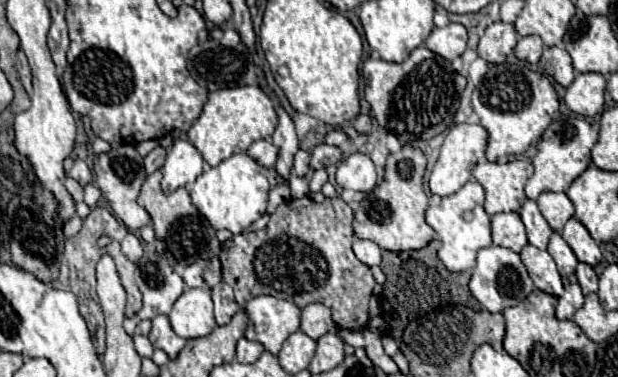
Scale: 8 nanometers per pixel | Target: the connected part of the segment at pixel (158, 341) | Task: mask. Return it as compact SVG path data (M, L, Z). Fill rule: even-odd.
M156 315L152 319L152 331L150 331L150 341L154 347L162 349L168 353L170 359L176 359L176 355L182 351L182 347L186 345L186 339L178 337L172 327L170 327L170 321L166 315Z

